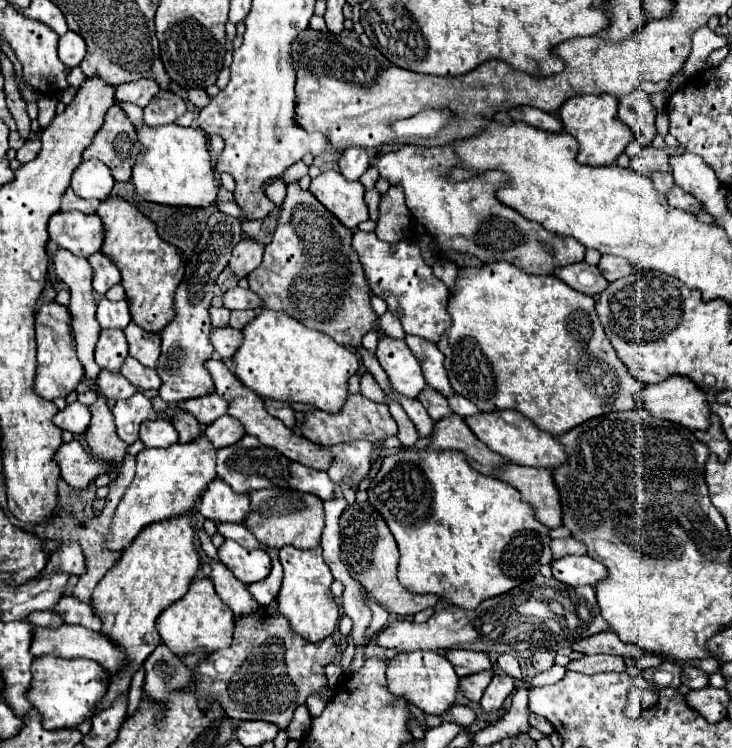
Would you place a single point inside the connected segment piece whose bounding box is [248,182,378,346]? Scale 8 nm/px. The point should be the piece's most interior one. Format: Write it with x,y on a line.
310,271

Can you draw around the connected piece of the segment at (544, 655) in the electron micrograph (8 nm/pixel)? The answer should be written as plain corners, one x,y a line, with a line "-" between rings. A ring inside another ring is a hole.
536,650
534,656
532,656
532,666
538,672
544,672
544,670
552,668
554,666
554,654
548,652
548,650

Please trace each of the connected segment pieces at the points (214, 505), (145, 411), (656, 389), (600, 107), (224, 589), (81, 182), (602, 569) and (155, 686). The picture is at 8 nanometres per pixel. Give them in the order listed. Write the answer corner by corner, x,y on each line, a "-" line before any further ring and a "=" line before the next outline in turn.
216,478
208,484
202,502
200,514
210,520
218,522
244,522
246,514
250,512
250,498
248,494
238,494
224,484
224,480
=
138,390
128,400
118,400
112,408
112,414
116,418
118,436
126,444
134,444
138,440
138,426
146,420
154,420
156,412
150,404
150,400
=
670,376
670,380
662,380
658,384
648,384
642,388
642,392
638,394
636,400
638,400
638,406
642,410
646,410
648,414
652,414
654,418
682,424
688,430
704,430
710,424
708,422
710,408
708,408
706,394
700,392
696,388
696,384
692,384
692,380
688,380
686,376
=
604,94
604,96
574,96
560,108
560,120
568,134
572,134
578,144
578,162
588,166
608,166
612,164
626,146
634,140
632,130
618,118
618,98
=
210,560
212,572
210,572
210,580
214,582
214,588
218,592
218,596
228,602
228,606
232,608
236,618
248,616
252,612
256,612
256,608
260,604
256,604
256,600
252,600
252,596
248,596
246,584
242,584
240,580
234,578
234,574
218,560
=
84,160
76,172
72,174
70,188
80,198
96,198
106,200
114,186
112,172
100,160
=
564,556
550,564
552,576
568,586
596,586
600,580
606,578
606,566
590,556
=
158,644
158,648
148,656
144,662
144,696
162,702
170,696
174,690
184,690
192,682
192,672
188,666
172,654
164,644

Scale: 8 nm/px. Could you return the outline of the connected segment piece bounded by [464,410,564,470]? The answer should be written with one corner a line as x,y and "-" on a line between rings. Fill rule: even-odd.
494,410
494,412
478,412
474,416
464,418
470,430
496,454
506,458
512,464
522,466
542,466
556,468
564,462
564,446
552,436
538,430
526,416
516,410

